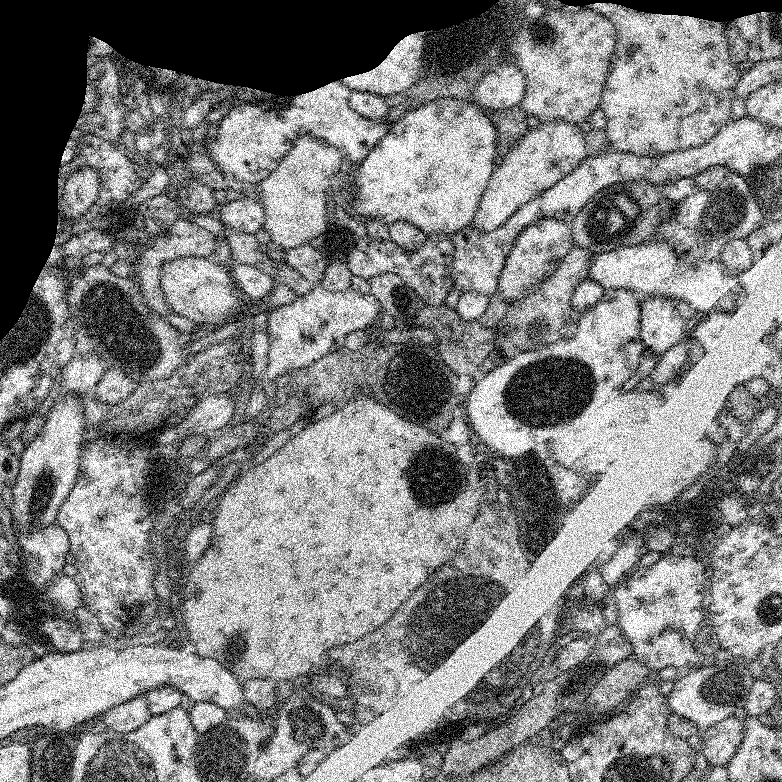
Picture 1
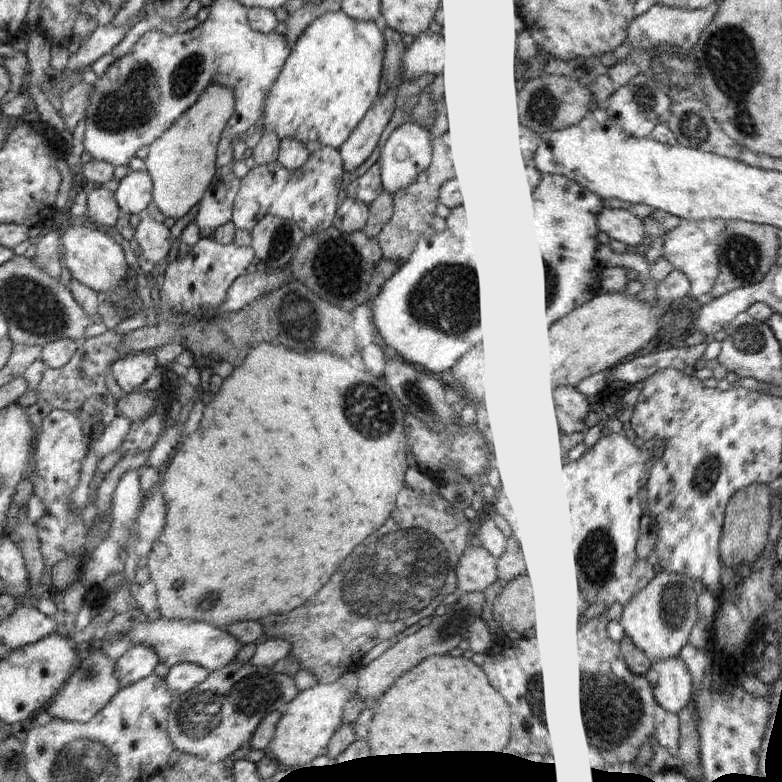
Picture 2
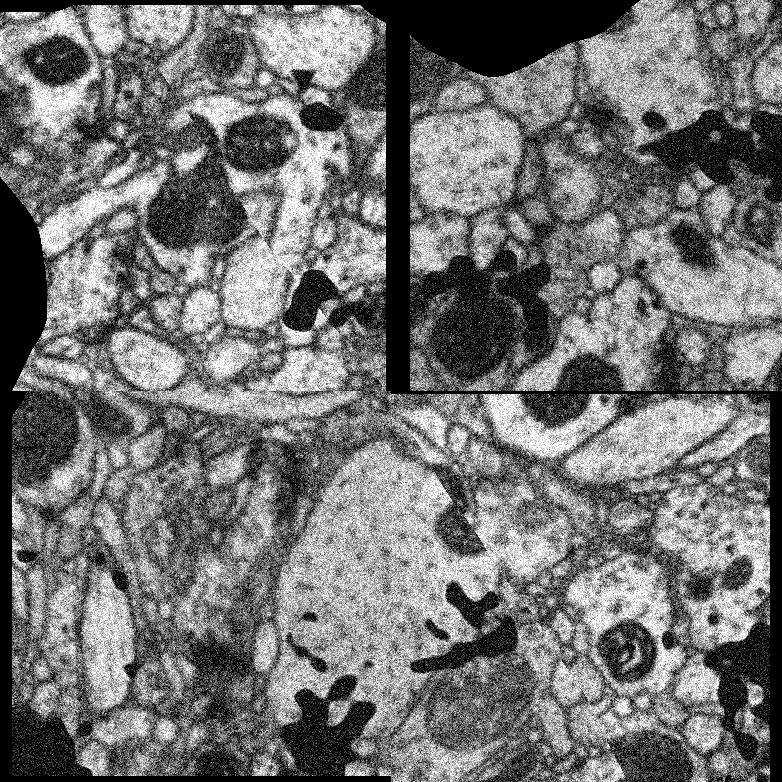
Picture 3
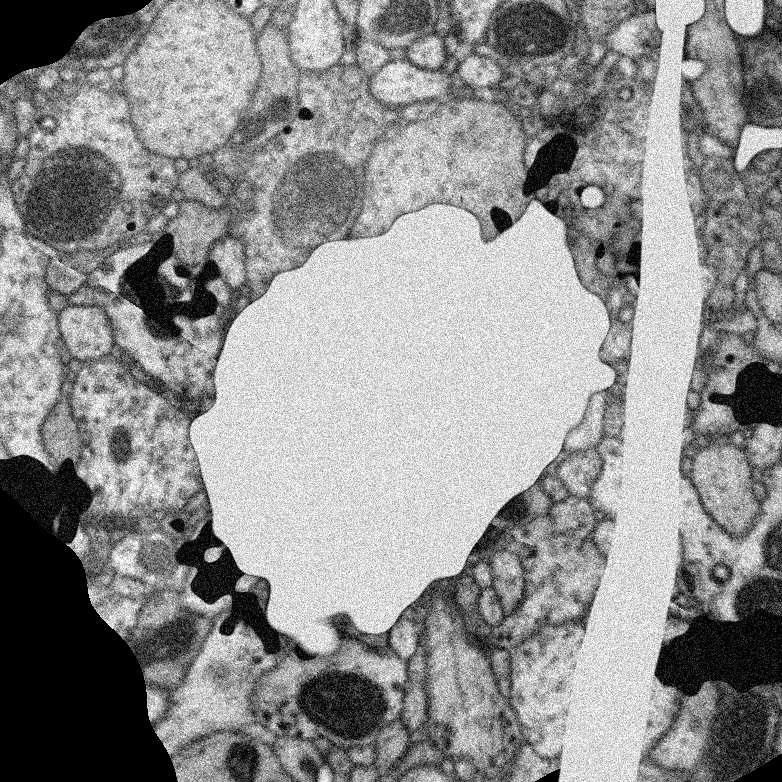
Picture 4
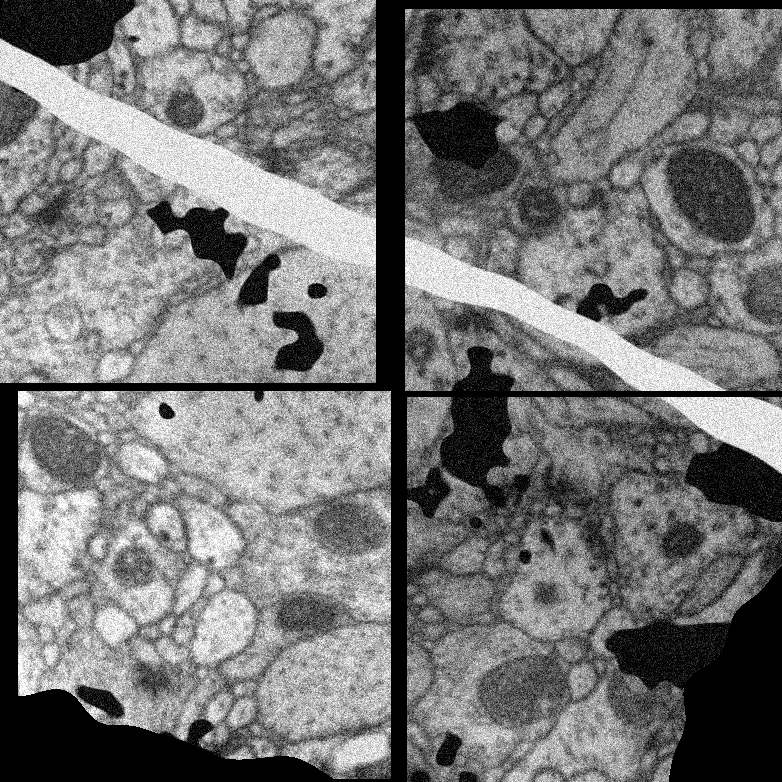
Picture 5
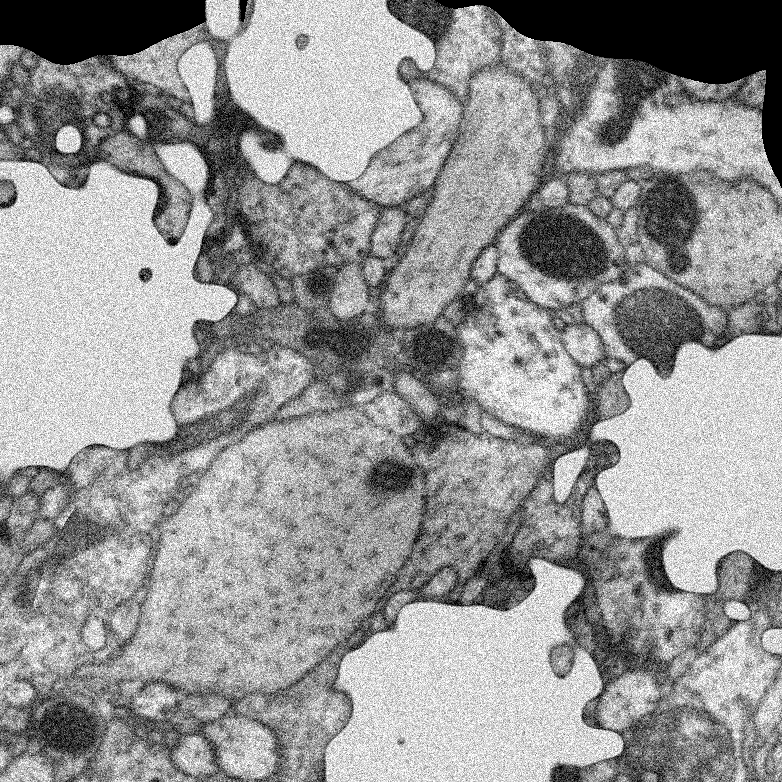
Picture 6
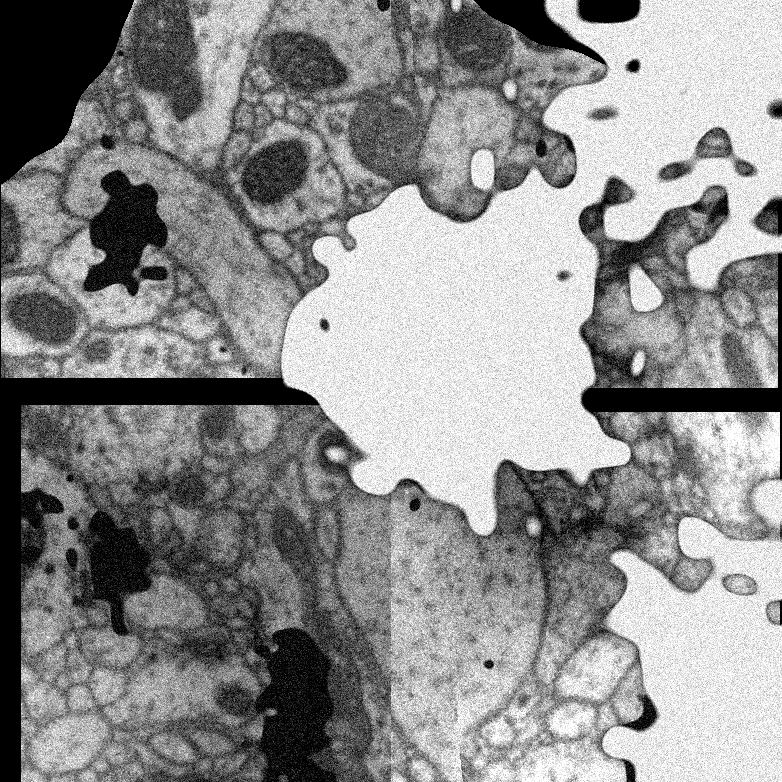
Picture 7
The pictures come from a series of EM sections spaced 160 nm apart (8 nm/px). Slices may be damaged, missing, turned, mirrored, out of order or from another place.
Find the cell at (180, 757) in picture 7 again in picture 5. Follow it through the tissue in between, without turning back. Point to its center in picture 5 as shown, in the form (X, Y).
(121, 55)

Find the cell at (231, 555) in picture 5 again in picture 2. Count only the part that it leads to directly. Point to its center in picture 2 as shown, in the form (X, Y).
(180, 642)

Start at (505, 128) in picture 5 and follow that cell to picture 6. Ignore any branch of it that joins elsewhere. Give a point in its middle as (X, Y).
(349, 300)

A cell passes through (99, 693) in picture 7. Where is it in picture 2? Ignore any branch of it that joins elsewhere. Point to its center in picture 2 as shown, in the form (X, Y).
(136, 192)

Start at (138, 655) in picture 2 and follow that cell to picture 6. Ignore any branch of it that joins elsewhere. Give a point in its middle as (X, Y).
(155, 701)

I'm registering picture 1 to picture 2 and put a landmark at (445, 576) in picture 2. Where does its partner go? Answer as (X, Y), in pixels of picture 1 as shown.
(536, 659)

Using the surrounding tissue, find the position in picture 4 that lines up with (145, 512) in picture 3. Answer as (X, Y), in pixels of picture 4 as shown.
(741, 230)

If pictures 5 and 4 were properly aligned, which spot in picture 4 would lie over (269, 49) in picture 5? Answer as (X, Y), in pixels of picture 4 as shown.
(725, 464)

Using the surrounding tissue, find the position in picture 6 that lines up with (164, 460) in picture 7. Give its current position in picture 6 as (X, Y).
(273, 246)

